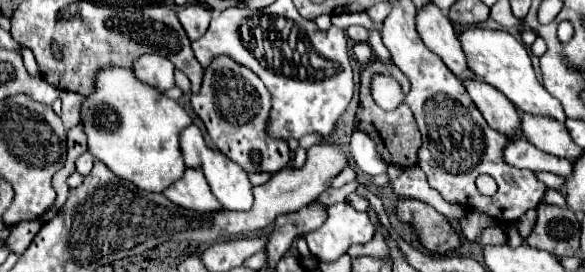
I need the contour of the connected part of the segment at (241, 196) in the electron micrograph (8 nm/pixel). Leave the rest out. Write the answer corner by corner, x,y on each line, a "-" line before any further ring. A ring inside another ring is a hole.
195,124
187,126
181,132
179,140
181,140
181,152
183,152
185,166
199,168
205,174
211,192
215,194
215,198
219,200
219,204
225,210
249,210
251,208
253,196
251,196
251,182
247,178
247,172
241,166
237,166
235,162
231,162
223,152
219,152
215,148
209,148
205,138
203,138
203,132
199,130
199,126
195,126

